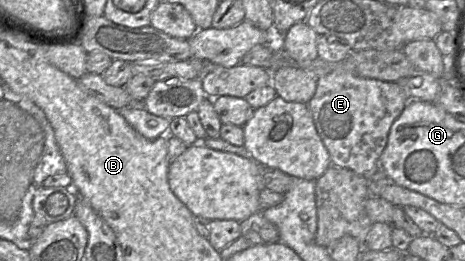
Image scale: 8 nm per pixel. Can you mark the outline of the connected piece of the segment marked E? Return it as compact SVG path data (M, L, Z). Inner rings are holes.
M333 71L317 80L316 92L308 107L332 165L351 169L371 179L379 176L380 157L387 145L391 125L407 104L408 97L397 82Z

